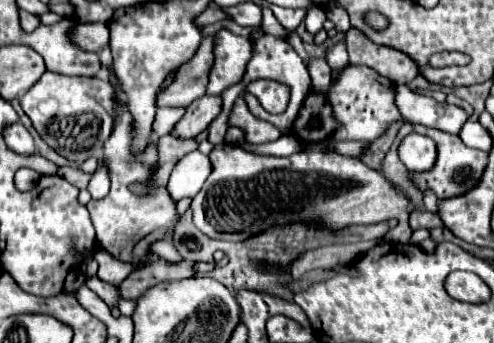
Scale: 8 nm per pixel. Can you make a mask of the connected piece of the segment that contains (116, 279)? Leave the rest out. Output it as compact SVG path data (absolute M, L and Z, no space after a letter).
M97 249L93 259L99 263L97 277L101 281L111 283L111 285L119 285L125 279L125 275L129 275L129 273L137 269L125 267L125 263L117 263L105 249Z

